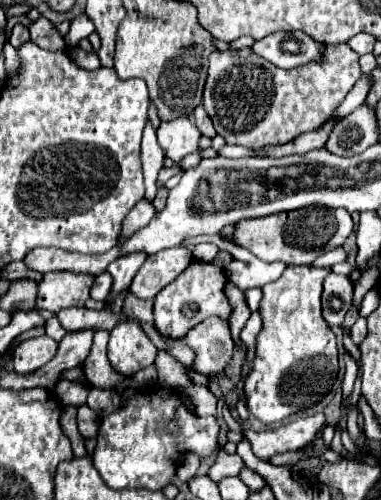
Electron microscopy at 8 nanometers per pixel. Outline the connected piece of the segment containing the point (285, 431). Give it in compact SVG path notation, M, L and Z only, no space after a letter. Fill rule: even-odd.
M228 406L232 418L240 424L242 428L242 434L244 438L250 442L252 446L252 452L266 460L268 456L276 454L276 452L292 452L292 450L298 450L302 448L304 444L308 444L318 432L320 428L326 424L326 416L324 414L314 414L314 416L308 416L308 418L300 418L300 420L294 420L286 426L280 426L280 428L274 428L274 430L266 430L266 432L254 432L248 428L248 424L238 416L236 408Z

